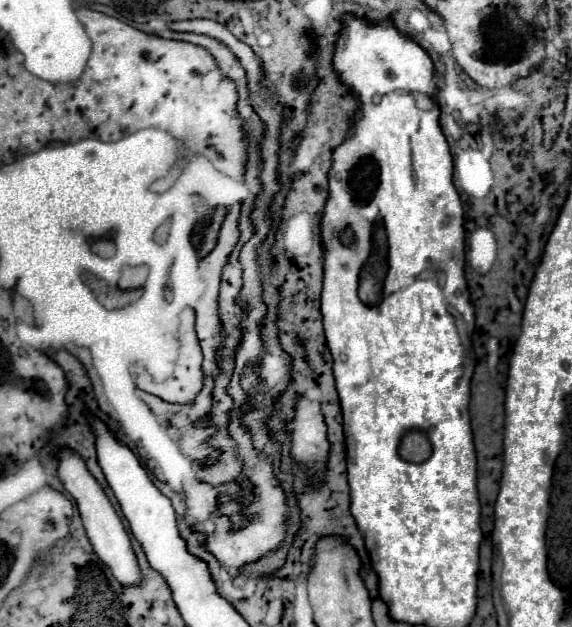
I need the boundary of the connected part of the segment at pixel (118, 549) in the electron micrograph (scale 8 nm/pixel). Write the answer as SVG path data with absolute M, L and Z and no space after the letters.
M64 450L60 456L60 468L58 468L58 476L64 482L64 488L76 498L78 502L78 510L82 516L82 524L88 532L88 538L94 546L96 556L100 558L102 564L106 564L112 572L112 576L122 584L122 586L136 586L142 580L142 572L136 560L136 554L132 550L130 544L130 536L120 520L120 516L116 514L116 510L112 508L110 500L106 498L104 490L100 488L100 484L94 480L94 476L88 472L84 460L72 452L72 450Z

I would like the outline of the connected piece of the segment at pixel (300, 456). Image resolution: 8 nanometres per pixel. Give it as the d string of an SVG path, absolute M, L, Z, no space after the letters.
M300 398L296 404L296 418L288 424L292 430L292 454L298 462L308 464L312 470L322 470L328 460L326 424L320 412L320 404L308 398Z

